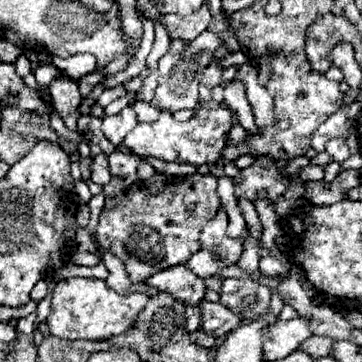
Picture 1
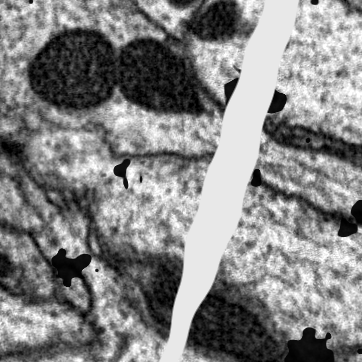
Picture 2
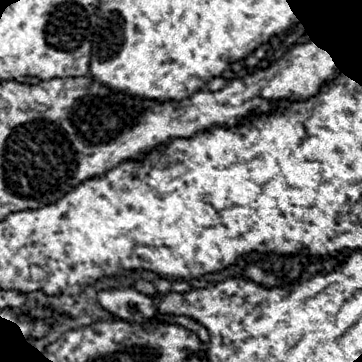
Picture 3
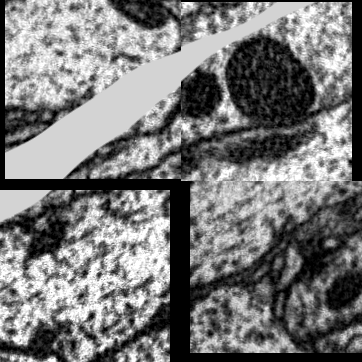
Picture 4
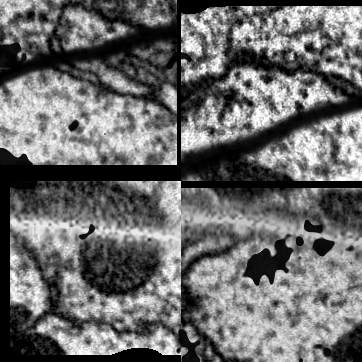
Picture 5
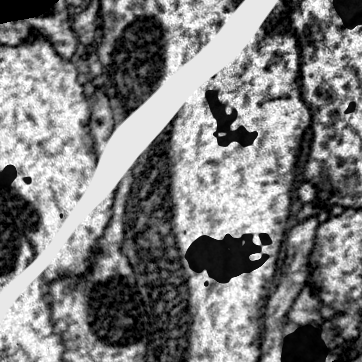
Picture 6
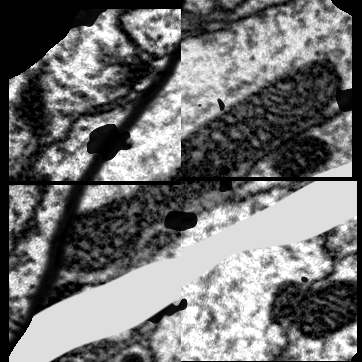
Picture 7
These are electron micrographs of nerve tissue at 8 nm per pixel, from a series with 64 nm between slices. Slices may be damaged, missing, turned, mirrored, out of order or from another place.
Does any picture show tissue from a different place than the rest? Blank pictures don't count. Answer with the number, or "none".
1

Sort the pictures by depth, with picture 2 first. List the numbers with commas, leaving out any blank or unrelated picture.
2, 3, 4, 5, 6, 7

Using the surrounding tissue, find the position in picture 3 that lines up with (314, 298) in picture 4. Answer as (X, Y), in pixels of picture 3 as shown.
(169, 342)

